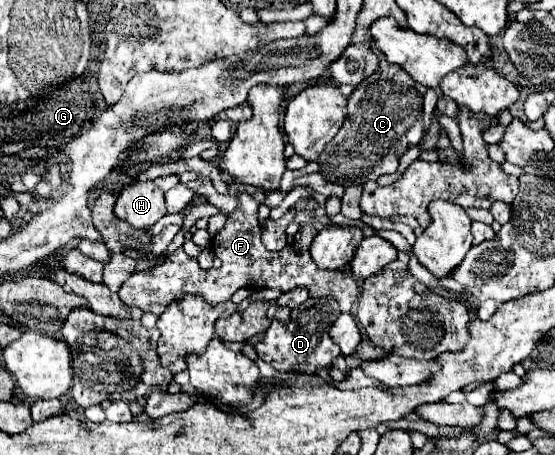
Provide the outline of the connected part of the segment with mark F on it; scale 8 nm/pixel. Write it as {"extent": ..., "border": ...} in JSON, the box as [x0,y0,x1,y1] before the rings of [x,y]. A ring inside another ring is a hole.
{"extent":[119,192,359,314],"border":[[[239,192],[237,194],[239,206],[235,212],[231,212],[227,216],[225,226],[211,242],[211,250],[213,254],[225,264],[221,268],[207,268],[203,270],[199,266],[199,262],[191,256],[187,256],[183,252],[183,248],[175,250],[173,254],[169,254],[169,258],[153,268],[153,270],[141,270],[135,272],[119,290],[119,298],[127,304],[127,306],[139,306],[143,312],[153,312],[153,314],[163,314],[165,308],[179,296],[183,294],[203,294],[205,300],[209,300],[211,304],[219,304],[229,300],[239,288],[281,288],[283,292],[295,288],[295,286],[307,286],[309,294],[319,298],[319,296],[333,296],[339,304],[341,304],[341,312],[349,312],[357,294],[359,294],[359,286],[357,280],[347,272],[347,270],[321,270],[311,254],[309,254],[309,246],[311,246],[311,238],[317,234],[317,230],[309,224],[301,224],[301,230],[295,236],[293,246],[287,246],[281,252],[269,252],[263,248],[261,244],[261,227],[259,218],[257,218],[257,206],[259,202],[247,194],[247,192]],[[191,288],[195,288],[197,292],[189,292]]]}

